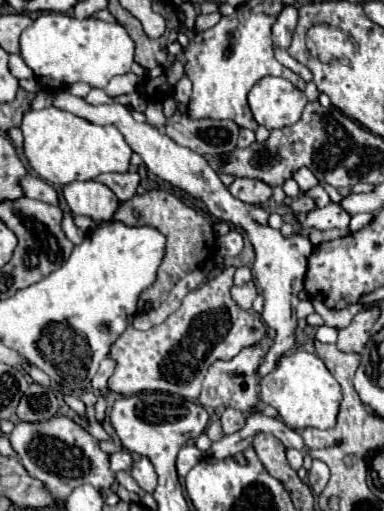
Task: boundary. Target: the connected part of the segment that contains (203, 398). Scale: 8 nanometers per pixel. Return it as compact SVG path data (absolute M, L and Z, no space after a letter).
M251 346L241 350L231 362L223 362L217 360L203 382L203 390L199 396L199 404L205 408L217 408L217 406L229 406L229 408L237 408L241 412L251 412L253 406L259 402L259 376L257 376L257 368L263 360L263 350L259 346Z

